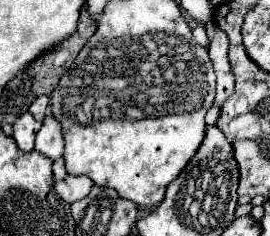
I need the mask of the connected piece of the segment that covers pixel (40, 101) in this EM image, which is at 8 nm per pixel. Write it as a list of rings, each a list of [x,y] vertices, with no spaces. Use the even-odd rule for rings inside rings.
[[[39,96],[35,102],[33,102],[33,106],[29,108],[29,114],[35,118],[35,120],[39,120],[39,122],[43,122],[43,118],[45,118],[45,110],[47,110],[47,106],[49,106],[49,96]]]

